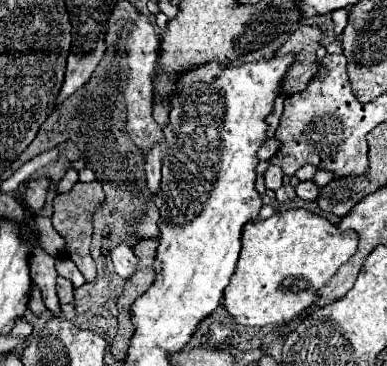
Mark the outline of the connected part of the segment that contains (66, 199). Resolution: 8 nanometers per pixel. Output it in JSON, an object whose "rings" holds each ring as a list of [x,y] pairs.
{"rings":[[[93,180],[89,184],[77,182],[71,192],[57,194],[55,200],[53,200],[53,216],[51,216],[53,228],[63,236],[63,240],[65,240],[65,256],[75,262],[75,266],[85,276],[85,282],[93,282],[95,276],[97,276],[95,262],[93,262],[93,258],[89,254],[89,244],[91,244],[91,234],[93,234],[91,216],[97,210],[99,202],[103,202],[103,190],[101,190],[97,180]]]}

